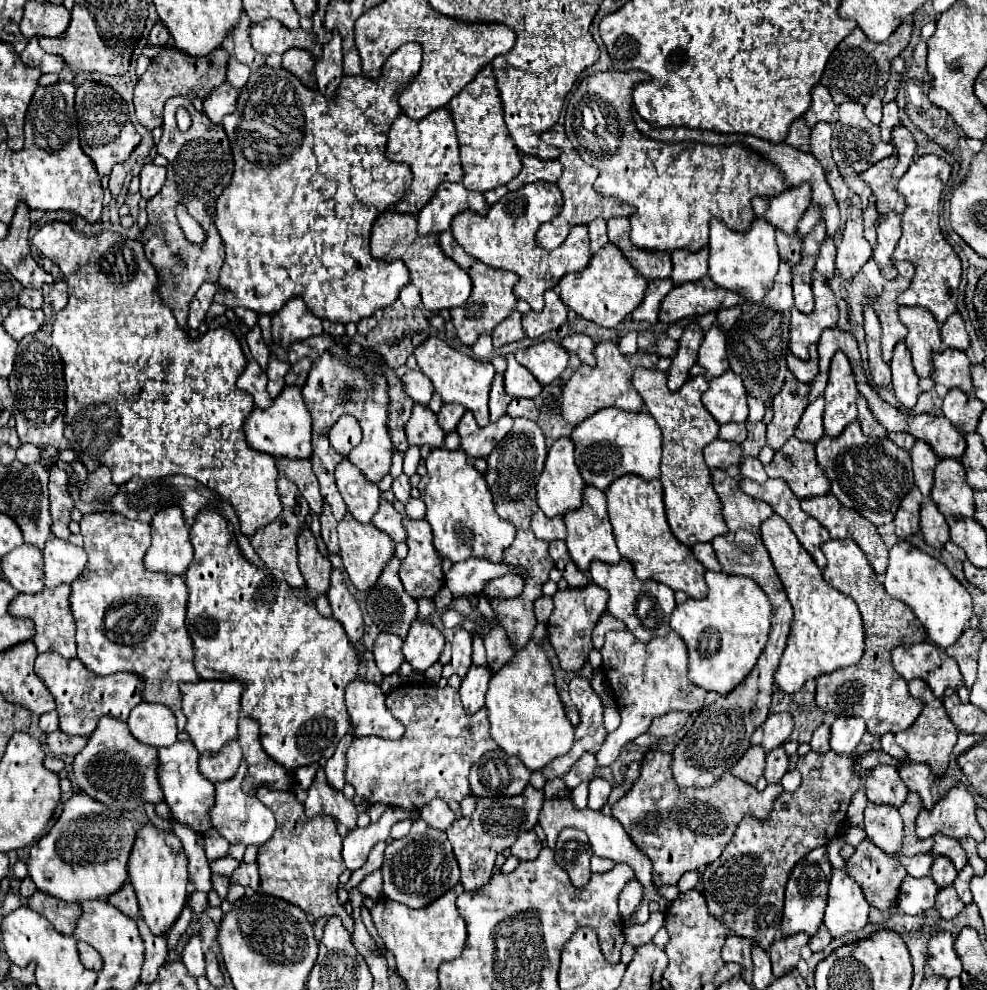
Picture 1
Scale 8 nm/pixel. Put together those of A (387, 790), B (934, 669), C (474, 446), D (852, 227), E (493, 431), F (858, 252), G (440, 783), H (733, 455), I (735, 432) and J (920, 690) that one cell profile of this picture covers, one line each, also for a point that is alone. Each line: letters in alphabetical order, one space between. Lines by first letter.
A G
B
C E
D F
H
I
J

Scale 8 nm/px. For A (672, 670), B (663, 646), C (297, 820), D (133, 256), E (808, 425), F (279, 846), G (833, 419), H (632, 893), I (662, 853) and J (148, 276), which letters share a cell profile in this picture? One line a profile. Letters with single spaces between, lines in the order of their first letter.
A B
C F
D J
E
G
H
I

